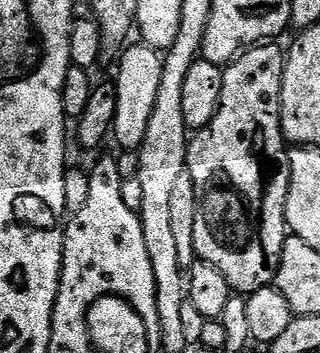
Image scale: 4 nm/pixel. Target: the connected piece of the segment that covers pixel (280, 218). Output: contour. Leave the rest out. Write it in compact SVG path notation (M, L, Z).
M270 41L255 47L250 47L248 51L242 51L232 63L224 68L223 77L223 97L221 98L221 108L219 113L205 126L202 131L196 132L189 140L189 152L187 153L187 174L195 185L195 245L193 250L196 258L207 265L215 265L223 277L227 277L227 285L230 292L241 297L248 297L259 289L270 286L276 280L279 261L283 257L283 245L287 238L287 224L285 222L285 206L289 196L289 186L291 185L291 161L289 160L290 148L283 129L281 128L281 86L283 85L283 73L285 72L285 61L287 58L284 50L277 48L276 42Z

